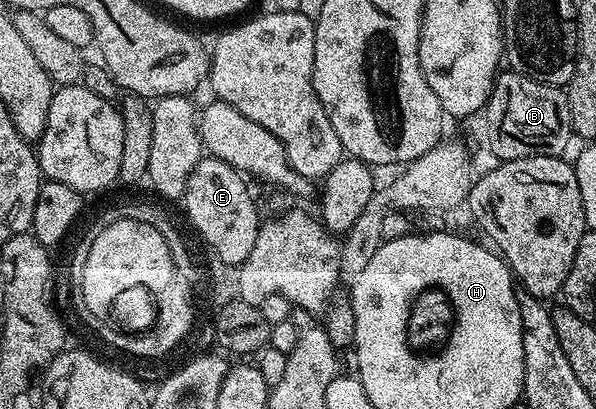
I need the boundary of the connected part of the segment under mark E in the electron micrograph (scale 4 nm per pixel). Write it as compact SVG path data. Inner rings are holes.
M204 155L194 171L190 171L182 198L182 206L192 220L191 228L200 233L203 244L216 252L218 259L235 267L244 262L246 255L250 255L262 224L262 217L256 214L256 205L252 202L247 183L234 166L214 156Z

